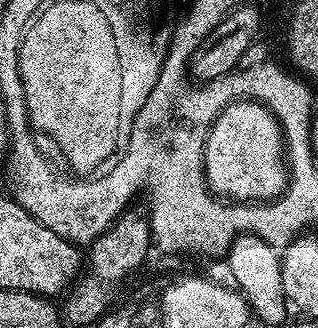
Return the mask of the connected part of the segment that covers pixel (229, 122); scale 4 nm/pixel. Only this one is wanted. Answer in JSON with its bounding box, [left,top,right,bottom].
[205,99,288,201]

